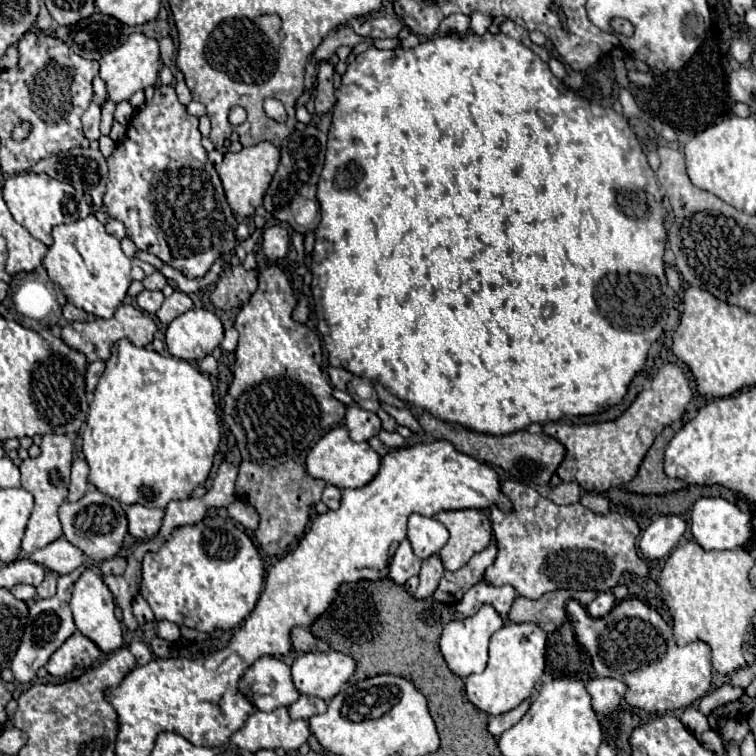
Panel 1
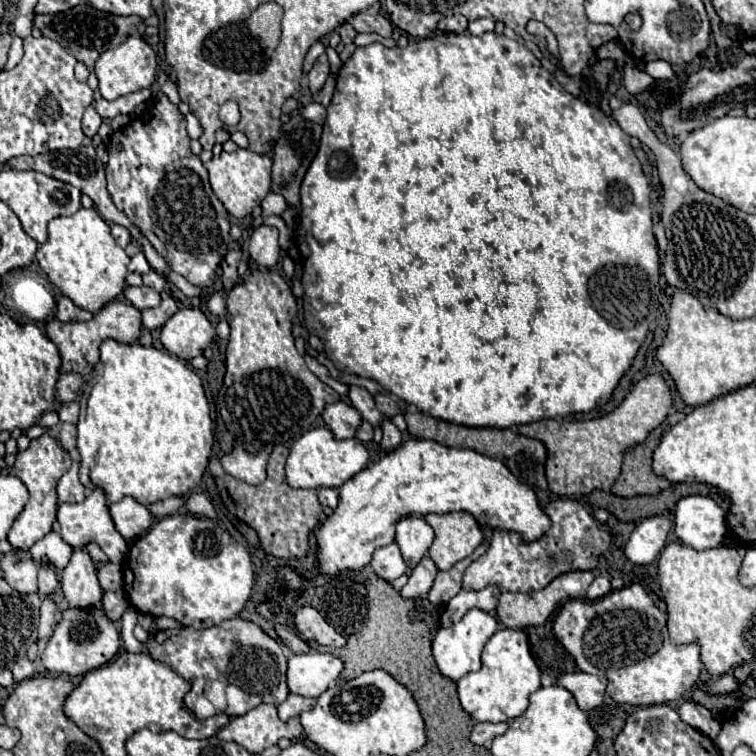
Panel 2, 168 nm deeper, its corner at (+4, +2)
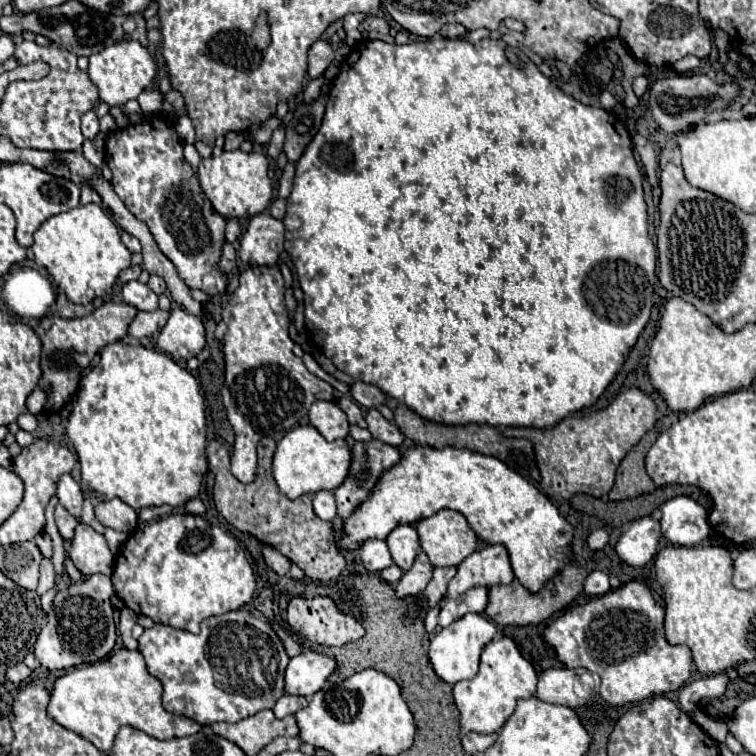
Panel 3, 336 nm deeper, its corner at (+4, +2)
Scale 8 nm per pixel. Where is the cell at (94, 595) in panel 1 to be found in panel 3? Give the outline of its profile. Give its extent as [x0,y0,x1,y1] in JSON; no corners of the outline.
[68,523,114,575]

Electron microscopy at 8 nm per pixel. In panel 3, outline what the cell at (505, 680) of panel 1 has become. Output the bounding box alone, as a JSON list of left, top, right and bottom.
[454,637,536,733]

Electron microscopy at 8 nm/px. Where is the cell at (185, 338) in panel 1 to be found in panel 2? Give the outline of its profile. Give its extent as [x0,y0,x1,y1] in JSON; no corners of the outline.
[160,309,214,361]

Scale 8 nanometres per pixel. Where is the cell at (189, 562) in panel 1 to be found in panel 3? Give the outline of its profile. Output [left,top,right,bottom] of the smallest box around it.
[112,513,256,633]

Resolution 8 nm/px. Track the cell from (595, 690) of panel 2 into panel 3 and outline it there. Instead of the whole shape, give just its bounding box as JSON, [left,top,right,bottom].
[536,669,586,709]

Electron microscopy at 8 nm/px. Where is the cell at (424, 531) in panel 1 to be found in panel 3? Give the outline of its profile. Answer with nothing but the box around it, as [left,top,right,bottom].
[386,525,420,571]

